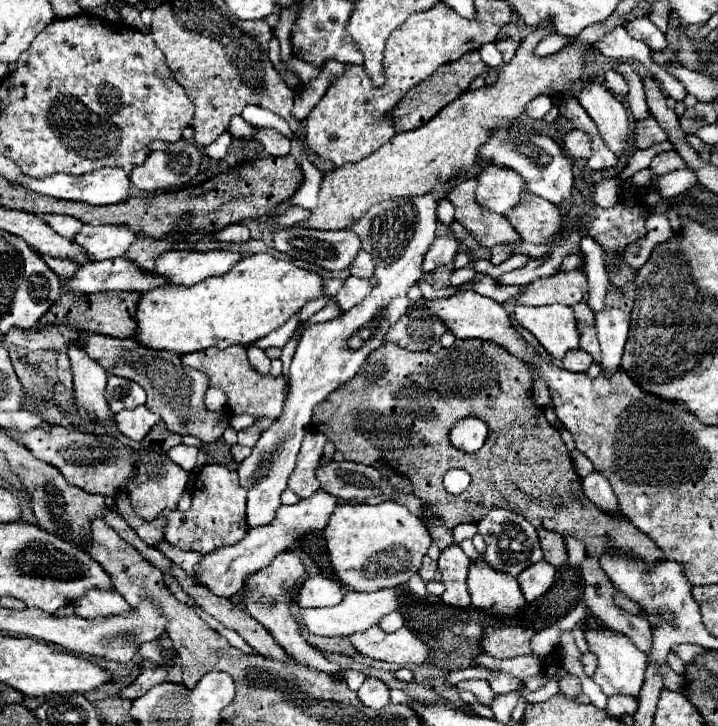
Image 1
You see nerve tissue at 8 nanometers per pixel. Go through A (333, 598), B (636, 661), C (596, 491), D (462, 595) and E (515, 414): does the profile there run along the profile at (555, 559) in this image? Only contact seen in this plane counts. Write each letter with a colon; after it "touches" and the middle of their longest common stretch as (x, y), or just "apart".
A: apart
B: apart
C: apart
D: apart
E: touches (552, 531)

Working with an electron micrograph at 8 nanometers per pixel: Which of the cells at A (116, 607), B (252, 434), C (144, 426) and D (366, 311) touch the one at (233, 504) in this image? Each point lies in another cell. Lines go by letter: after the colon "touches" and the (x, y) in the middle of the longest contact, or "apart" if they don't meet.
A: apart
B: apart
C: apart
D: touches (246, 497)

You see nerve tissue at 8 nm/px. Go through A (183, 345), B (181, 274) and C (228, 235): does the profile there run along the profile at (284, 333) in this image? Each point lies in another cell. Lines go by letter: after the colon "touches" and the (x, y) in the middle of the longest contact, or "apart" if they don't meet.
A: touches (276, 329)
B: apart
C: apart

